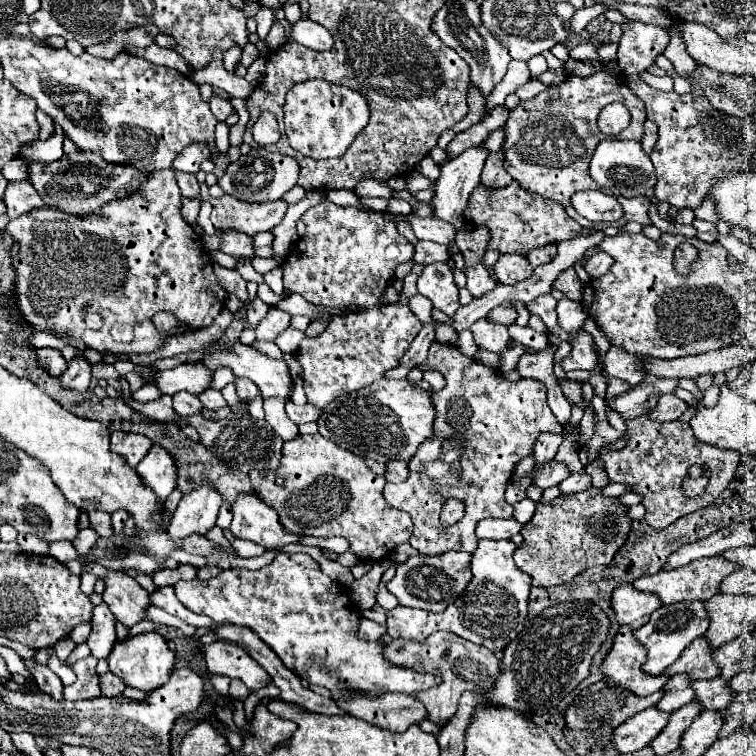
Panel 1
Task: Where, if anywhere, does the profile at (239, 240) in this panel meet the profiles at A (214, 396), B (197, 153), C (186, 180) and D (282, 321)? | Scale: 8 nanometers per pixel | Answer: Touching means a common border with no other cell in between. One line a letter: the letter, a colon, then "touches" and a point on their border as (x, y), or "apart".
A: apart
B: apart
C: apart
D: apart

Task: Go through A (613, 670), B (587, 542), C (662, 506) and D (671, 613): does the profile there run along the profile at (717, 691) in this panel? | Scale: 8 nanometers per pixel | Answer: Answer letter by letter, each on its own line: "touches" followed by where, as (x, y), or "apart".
A: apart
B: apart
C: apart
D: apart

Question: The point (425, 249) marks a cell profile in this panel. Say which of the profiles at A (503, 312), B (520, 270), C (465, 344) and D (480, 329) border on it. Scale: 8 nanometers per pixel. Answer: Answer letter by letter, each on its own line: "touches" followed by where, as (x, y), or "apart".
A: apart
B: apart
C: apart
D: apart

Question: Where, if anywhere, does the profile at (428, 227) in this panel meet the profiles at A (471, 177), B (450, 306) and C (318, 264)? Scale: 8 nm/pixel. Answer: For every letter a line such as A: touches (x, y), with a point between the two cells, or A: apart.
A: touches (446, 221)
B: apart
C: touches (388, 219)

